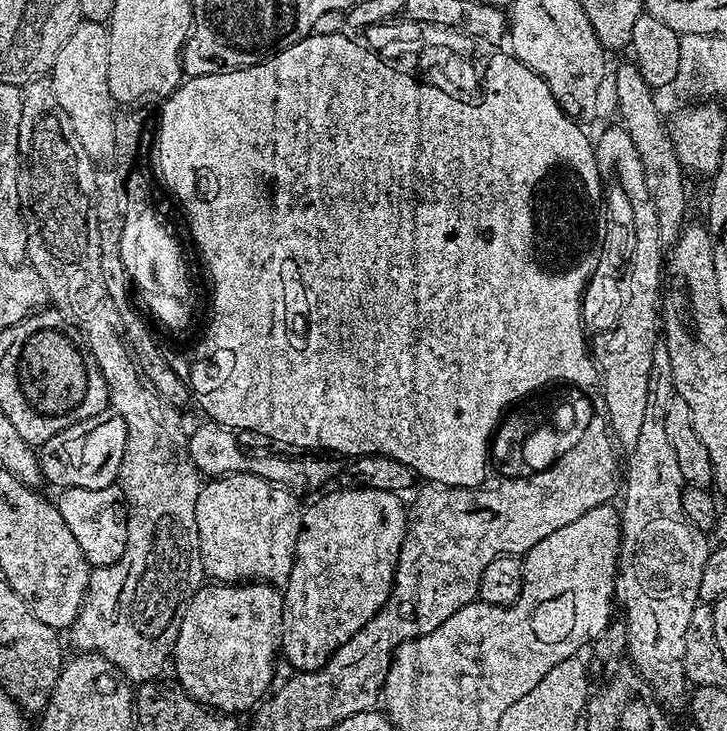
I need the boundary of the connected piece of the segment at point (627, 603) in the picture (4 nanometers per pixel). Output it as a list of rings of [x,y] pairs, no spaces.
[[[660,342],[650,366],[646,419],[638,430],[638,442],[634,442],[627,453],[626,483],[622,488],[624,508],[622,504],[620,518],[618,596],[624,599],[623,615],[628,626],[627,659],[664,706],[684,700],[686,629],[690,614],[694,614],[694,606],[700,600],[702,569],[710,551],[709,537],[682,514],[680,490],[685,482],[682,470],[678,470],[678,457],[666,435],[666,406],[673,394],[670,354]]]

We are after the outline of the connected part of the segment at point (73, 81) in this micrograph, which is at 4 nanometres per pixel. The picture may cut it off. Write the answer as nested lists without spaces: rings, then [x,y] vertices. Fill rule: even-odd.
[[[89,20],[80,23],[74,34],[66,38],[62,50],[58,50],[50,79],[54,98],[58,98],[58,106],[66,110],[66,118],[70,118],[74,134],[78,134],[78,142],[82,142],[82,150],[86,150],[93,162],[111,162],[118,105],[110,94],[110,38],[107,27]]]

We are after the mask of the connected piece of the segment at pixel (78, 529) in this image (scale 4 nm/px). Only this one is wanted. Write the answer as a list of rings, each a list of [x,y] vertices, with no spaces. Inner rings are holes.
[[[113,486],[102,490],[86,490],[85,488],[61,488],[55,497],[56,508],[62,514],[66,526],[70,526],[70,534],[78,541],[78,547],[88,559],[89,565],[101,568],[110,566],[122,558],[128,548],[128,515],[130,509],[126,503],[125,493]]]

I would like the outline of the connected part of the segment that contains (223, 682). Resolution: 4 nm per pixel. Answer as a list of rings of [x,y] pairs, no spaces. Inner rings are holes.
[[[208,582],[205,583],[198,591],[194,594],[194,598],[191,602],[186,606],[186,610],[184,611],[184,617],[182,618],[182,626],[178,630],[178,638],[176,639],[176,649],[172,652],[171,659],[176,660],[176,676],[178,679],[179,687],[183,688],[185,692],[188,693],[189,696],[193,696],[196,701],[200,704],[206,705],[206,707],[211,708],[218,712],[226,712],[229,714],[241,714],[240,712],[244,712],[249,708],[249,710],[255,709],[257,705],[261,703],[269,695],[270,689],[273,687],[272,684],[272,675],[276,672],[276,656],[278,660],[278,653],[281,651],[280,646],[280,627],[282,626],[282,610],[284,609],[284,593],[281,591],[277,585],[274,584],[266,584],[263,582],[245,582],[243,584],[222,584],[219,582]]]

